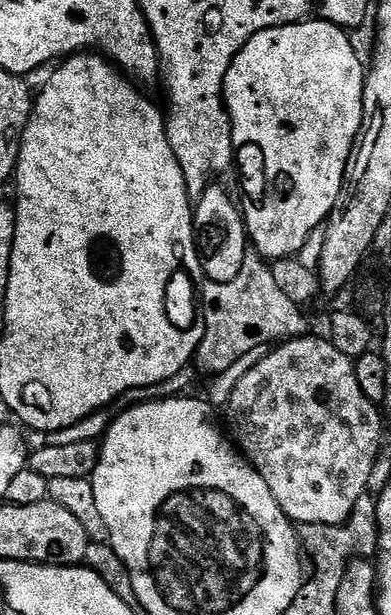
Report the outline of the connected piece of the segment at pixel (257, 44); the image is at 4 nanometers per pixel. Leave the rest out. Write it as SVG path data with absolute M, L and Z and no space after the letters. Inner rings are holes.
M303 20L287 26L273 26L264 32L252 35L240 53L235 56L234 63L228 68L228 76L224 80L222 97L226 99L226 110L230 113L236 170L242 173L242 190L246 193L247 200L250 201L247 206L244 206L246 232L253 249L260 251L263 258L267 260L295 257L300 252L300 248L304 248L304 240L308 240L310 233L319 229L329 219L335 204L338 203L342 184L346 180L346 168L350 164L355 145L364 125L362 121L362 113L364 112L362 97L366 87L367 67L364 62L362 66L361 60L358 59L358 54L354 51L353 44L350 43L348 36L350 34L336 23L325 20L310 21Z

